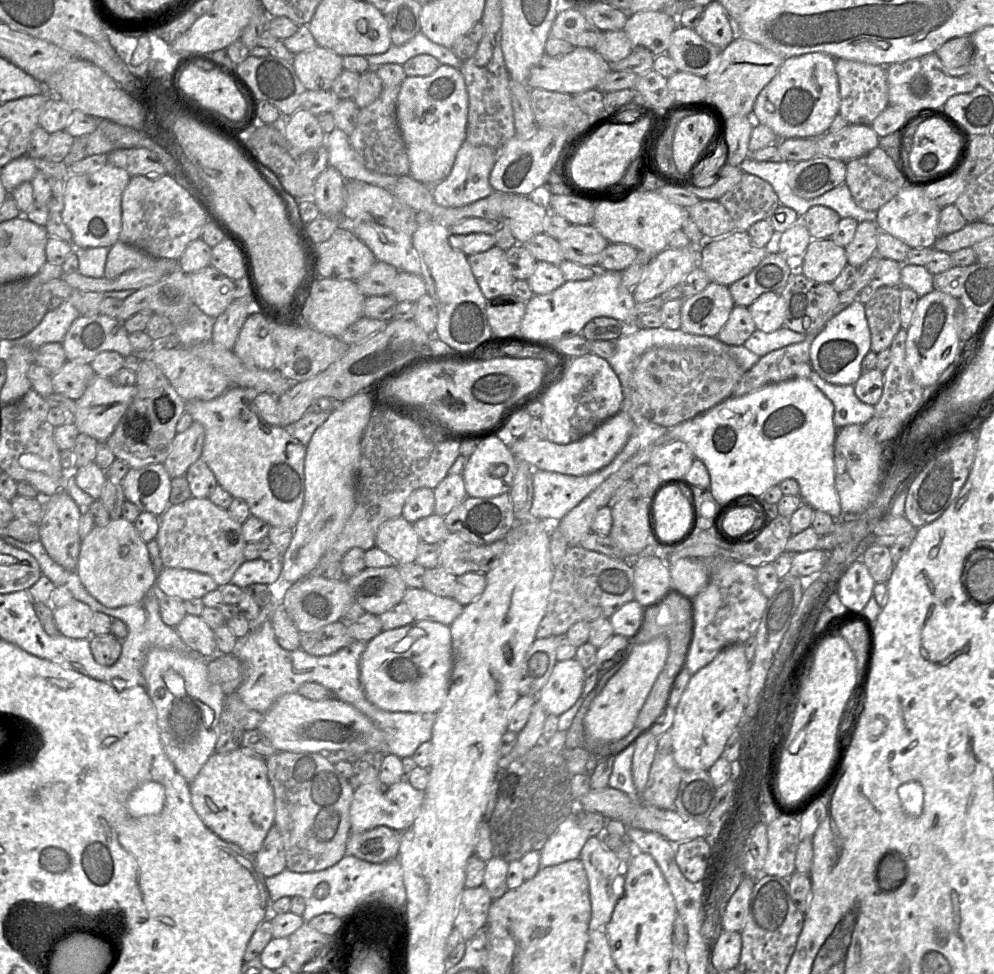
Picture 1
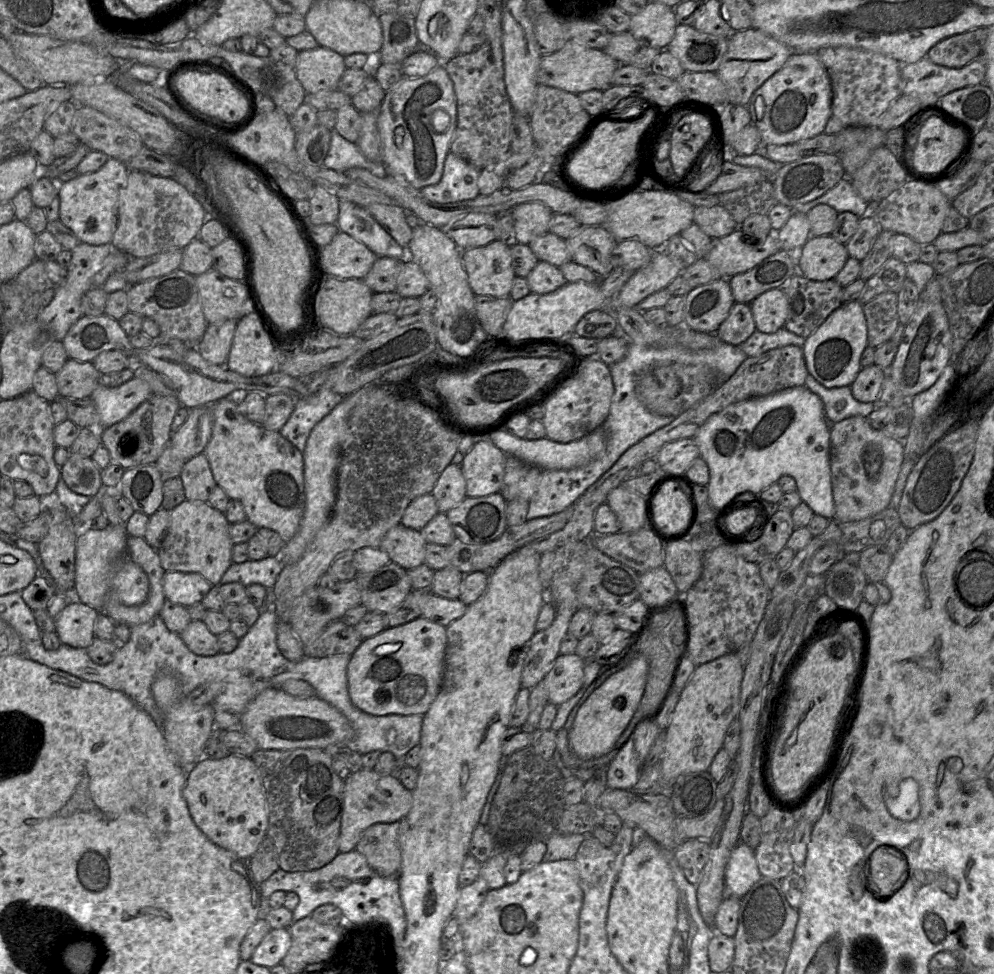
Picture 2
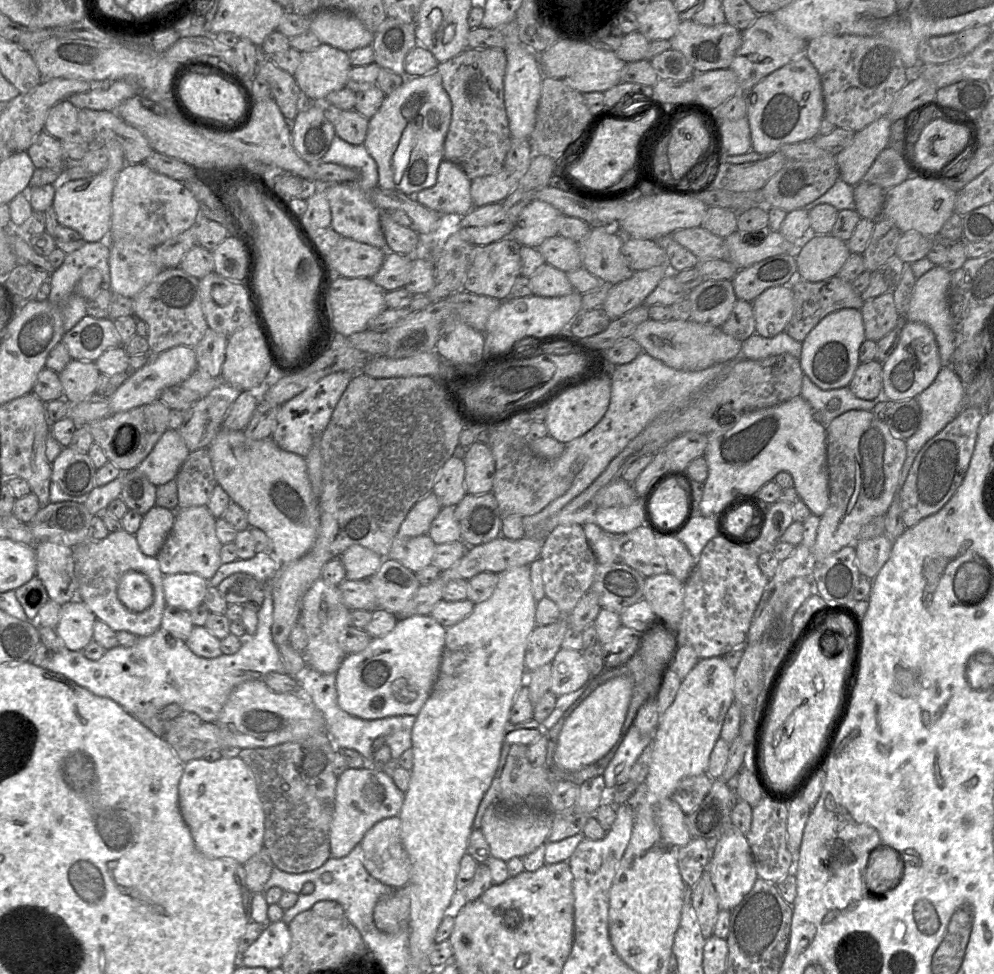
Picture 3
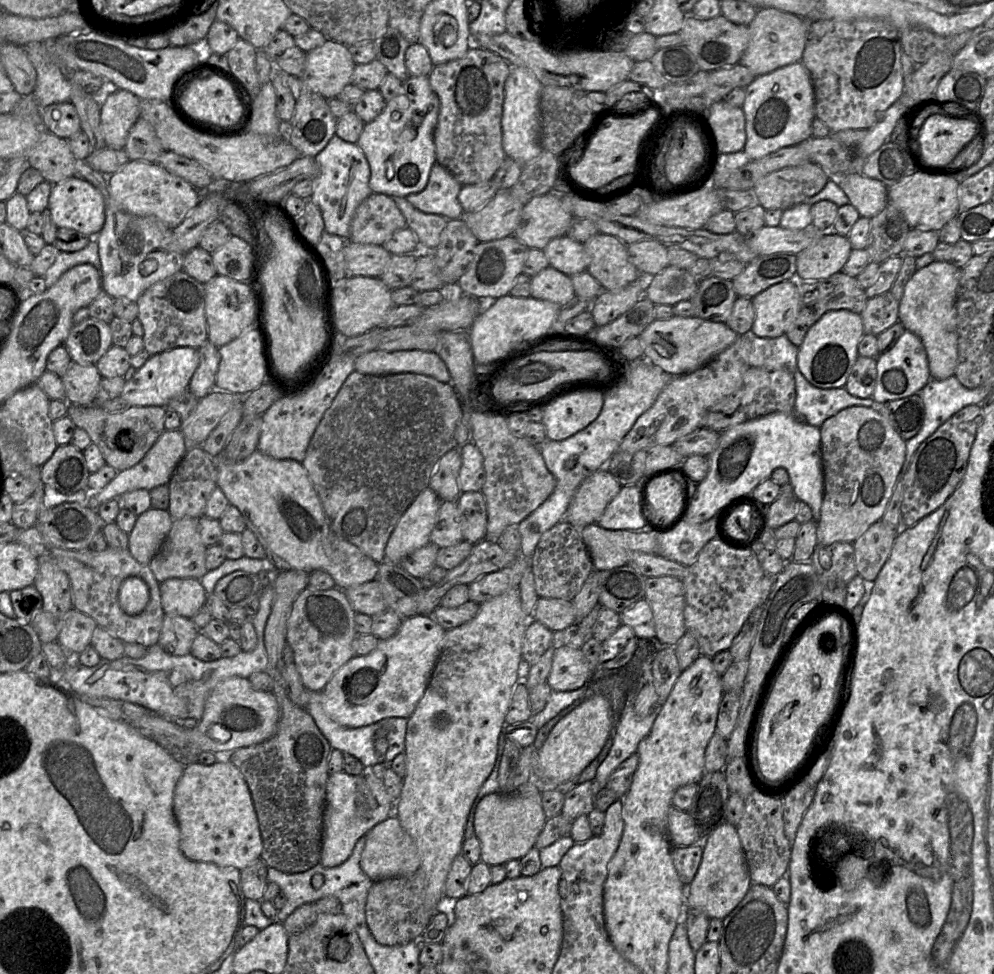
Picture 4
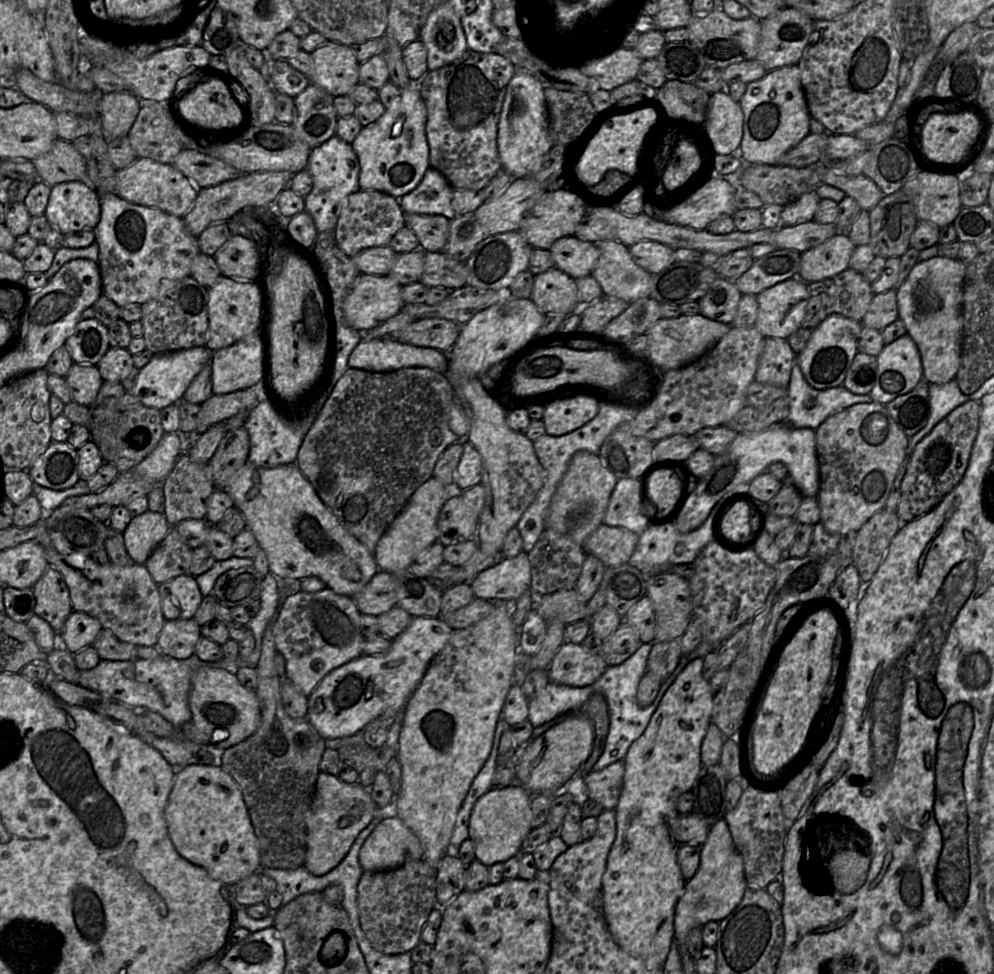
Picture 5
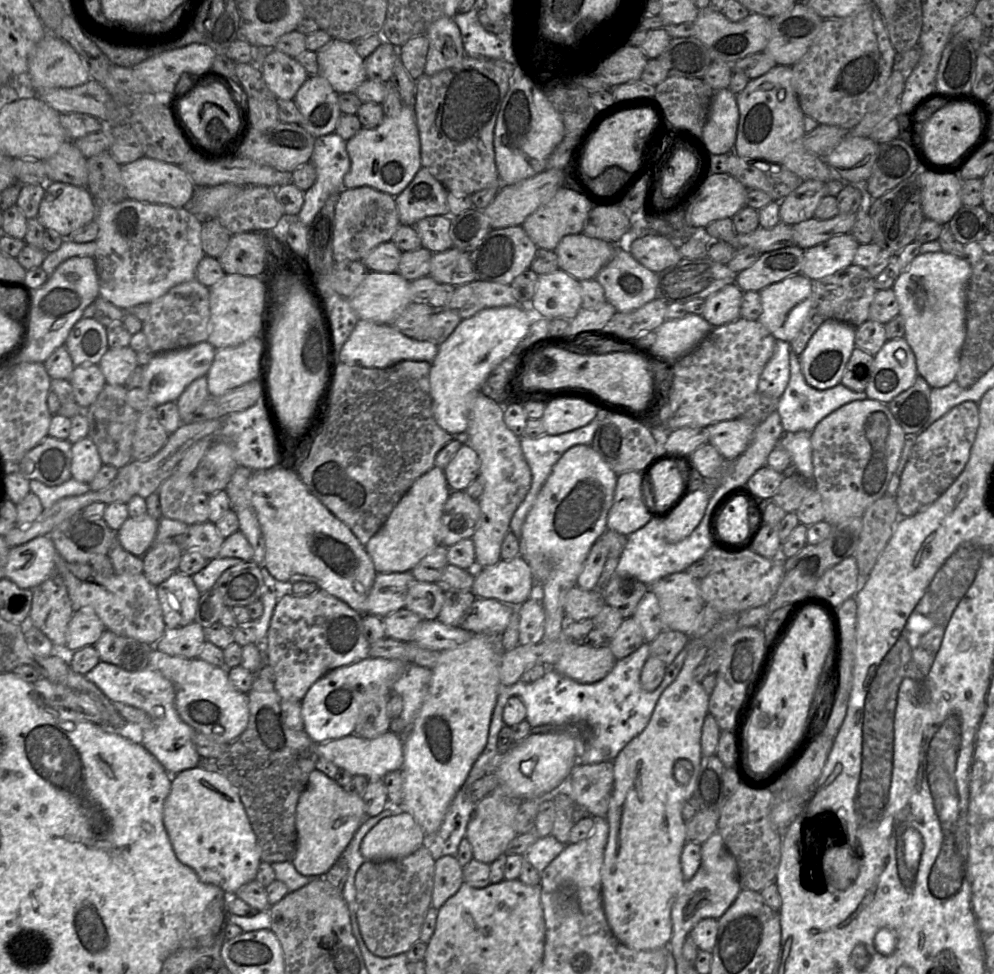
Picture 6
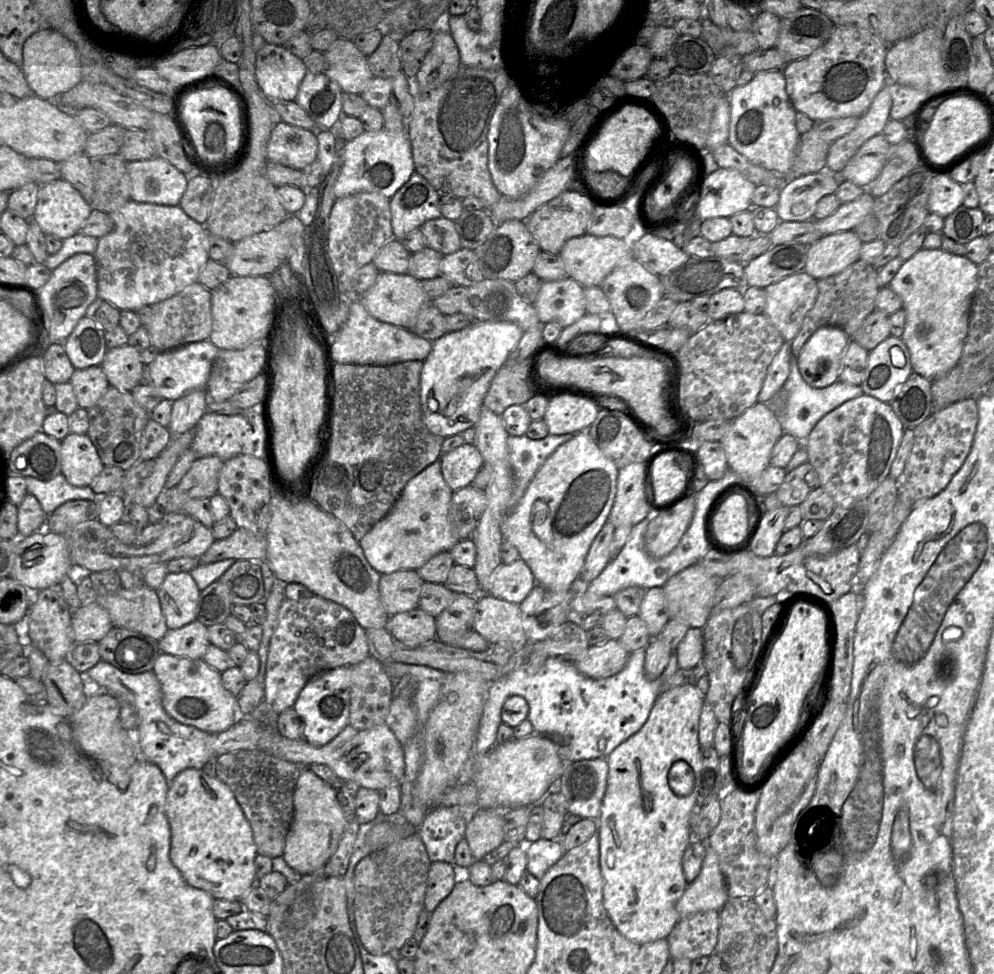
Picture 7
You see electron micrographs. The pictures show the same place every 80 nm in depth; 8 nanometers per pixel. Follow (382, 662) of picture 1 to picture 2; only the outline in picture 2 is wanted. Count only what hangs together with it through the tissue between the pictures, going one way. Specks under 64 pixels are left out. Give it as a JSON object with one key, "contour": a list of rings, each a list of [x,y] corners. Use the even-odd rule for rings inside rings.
{"contour":[[[422,617],[363,640],[347,668],[352,703],[375,716],[425,715],[441,689],[446,647],[446,627]]]}

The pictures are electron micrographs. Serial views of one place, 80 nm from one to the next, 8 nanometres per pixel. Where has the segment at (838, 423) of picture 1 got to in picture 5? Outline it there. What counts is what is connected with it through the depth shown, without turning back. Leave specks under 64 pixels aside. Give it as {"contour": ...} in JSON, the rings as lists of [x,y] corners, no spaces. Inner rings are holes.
{"contour":[[[795,362],[787,387],[789,415],[787,423],[796,428],[816,430],[826,418],[858,403],[873,402],[870,395],[856,395],[844,386],[825,390],[811,387]]]}

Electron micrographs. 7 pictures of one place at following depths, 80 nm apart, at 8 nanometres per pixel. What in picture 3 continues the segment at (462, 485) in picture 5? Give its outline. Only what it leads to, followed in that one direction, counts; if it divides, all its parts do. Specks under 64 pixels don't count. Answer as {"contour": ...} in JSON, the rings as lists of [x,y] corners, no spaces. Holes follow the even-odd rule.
{"contour":[[[473,442],[464,456],[464,486],[467,494],[489,493],[493,487],[495,461],[487,443]]]}

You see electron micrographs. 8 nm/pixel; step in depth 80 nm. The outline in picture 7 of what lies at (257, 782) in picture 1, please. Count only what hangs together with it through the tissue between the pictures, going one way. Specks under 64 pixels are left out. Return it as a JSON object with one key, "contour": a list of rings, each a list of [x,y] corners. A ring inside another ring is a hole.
{"contour":[[[186,769],[180,772],[173,781],[170,782],[166,798],[166,816],[170,828],[170,850],[169,858],[172,864],[179,870],[185,881],[194,888],[207,892],[214,899],[229,901],[239,901],[242,896],[256,884],[255,858],[258,854],[257,846],[254,842],[251,826],[246,819],[240,805],[230,788],[217,777],[206,775],[202,769]]]}

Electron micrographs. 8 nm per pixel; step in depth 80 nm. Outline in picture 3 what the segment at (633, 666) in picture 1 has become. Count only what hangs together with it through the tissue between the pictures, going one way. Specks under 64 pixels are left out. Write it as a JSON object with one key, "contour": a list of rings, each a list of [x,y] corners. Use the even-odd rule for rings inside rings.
{"contour":[[[617,676],[617,677],[611,678],[603,685],[599,686],[587,699],[583,700],[583,702],[567,717],[562,727],[562,730],[559,736],[557,737],[557,740],[555,741],[551,767],[548,767],[550,771],[552,773],[555,773],[556,769],[559,769],[561,771],[578,771],[583,769],[586,766],[589,766],[595,763],[596,761],[604,757],[617,744],[619,739],[622,740],[621,731],[627,716],[632,695],[633,695],[633,682],[631,678],[626,676]]]}

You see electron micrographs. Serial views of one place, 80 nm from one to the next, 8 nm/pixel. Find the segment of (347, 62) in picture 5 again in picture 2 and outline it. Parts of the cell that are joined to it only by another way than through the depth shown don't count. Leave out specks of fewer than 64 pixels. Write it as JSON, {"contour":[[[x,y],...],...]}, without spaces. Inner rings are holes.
{"contour":[[[321,46],[298,52],[294,69],[305,92],[313,94],[320,91],[336,90],[347,69],[344,57]]]}

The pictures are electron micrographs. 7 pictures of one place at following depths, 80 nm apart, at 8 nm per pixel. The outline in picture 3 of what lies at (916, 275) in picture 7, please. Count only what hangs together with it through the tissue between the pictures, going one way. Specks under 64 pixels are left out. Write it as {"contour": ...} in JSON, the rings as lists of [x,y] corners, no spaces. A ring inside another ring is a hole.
{"contour":[[[935,265],[934,268],[917,278],[905,315],[907,321],[923,323],[931,329],[937,342],[942,367],[951,366],[954,352],[952,313],[948,303],[950,280],[951,272],[939,265]]]}

